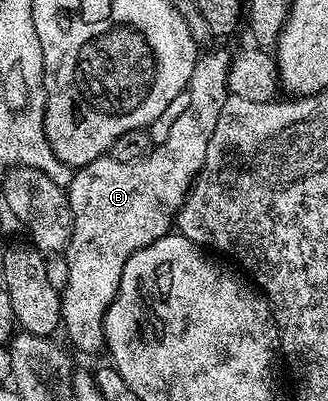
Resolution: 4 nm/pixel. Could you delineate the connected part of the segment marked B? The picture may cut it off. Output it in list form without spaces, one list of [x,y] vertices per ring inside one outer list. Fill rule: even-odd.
[[[208,51],[199,56],[194,65],[194,73],[190,73],[190,81],[188,82],[187,93],[190,102],[186,104],[186,113],[182,113],[182,117],[178,117],[178,121],[174,121],[174,125],[170,129],[170,137],[166,137],[166,141],[155,144],[150,154],[144,159],[138,161],[118,161],[111,157],[101,157],[90,161],[85,167],[79,168],[71,176],[70,182],[66,187],[68,196],[68,204],[72,210],[72,236],[68,242],[68,250],[66,258],[68,258],[68,268],[65,269],[64,287],[62,283],[62,294],[60,297],[60,318],[62,320],[63,334],[68,334],[68,339],[80,351],[100,351],[105,350],[104,346],[104,314],[108,312],[108,307],[114,301],[114,297],[118,293],[118,285],[122,277],[122,269],[126,265],[126,261],[135,251],[146,249],[146,245],[150,245],[154,241],[158,241],[162,236],[169,234],[173,230],[176,212],[184,203],[184,198],[188,196],[192,189],[192,184],[196,181],[196,174],[202,169],[202,165],[206,161],[206,145],[210,141],[210,137],[214,137],[214,125],[218,125],[218,117],[222,114],[222,105],[226,105],[228,100],[228,64],[230,62],[229,52],[224,51]]]

